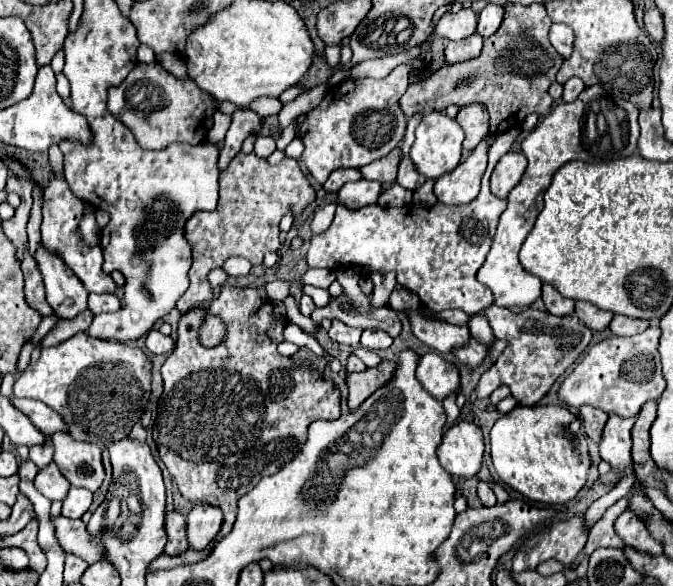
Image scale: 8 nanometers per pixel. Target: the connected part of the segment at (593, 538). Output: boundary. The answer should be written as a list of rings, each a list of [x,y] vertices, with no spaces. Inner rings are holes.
[[[620,499],[620,501],[616,501],[616,503],[604,513],[604,517],[590,529],[588,540],[582,553],[580,553],[576,558],[576,561],[571,565],[572,570],[576,569],[584,558],[589,557],[591,553],[598,548],[624,548],[622,539],[618,539],[618,535],[614,533],[612,525],[614,525],[614,521],[618,519],[618,515],[620,515],[622,511],[626,511],[626,507],[628,507],[628,499]]]

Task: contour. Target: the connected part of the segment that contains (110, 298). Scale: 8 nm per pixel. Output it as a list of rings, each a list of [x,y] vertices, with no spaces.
[[[90,293],[88,295],[88,309],[94,315],[112,313],[112,311],[118,311],[120,307],[122,305],[120,305],[120,299],[116,295],[98,295],[98,293]]]

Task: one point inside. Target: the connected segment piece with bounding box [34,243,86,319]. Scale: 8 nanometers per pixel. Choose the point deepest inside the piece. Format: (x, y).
(64, 292)

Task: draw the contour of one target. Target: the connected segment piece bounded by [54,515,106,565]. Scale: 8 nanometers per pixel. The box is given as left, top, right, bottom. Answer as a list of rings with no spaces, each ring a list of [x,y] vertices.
[[[56,517],[56,535],[64,547],[66,553],[74,553],[80,559],[84,559],[89,565],[106,559],[100,547],[98,539],[90,539],[86,533],[86,525],[82,519],[68,519],[68,517]]]

